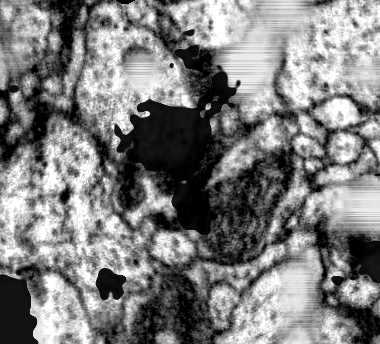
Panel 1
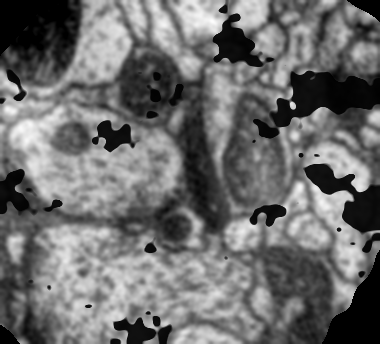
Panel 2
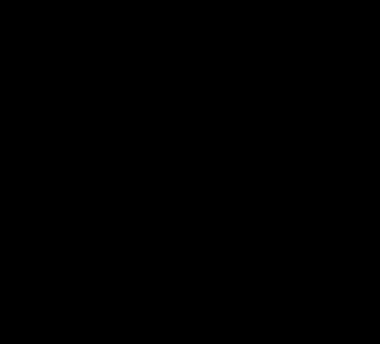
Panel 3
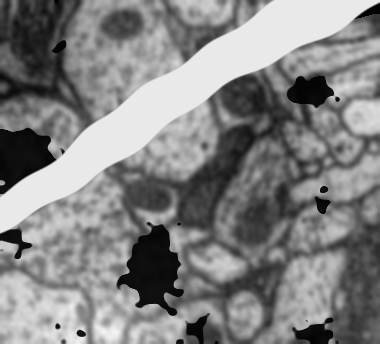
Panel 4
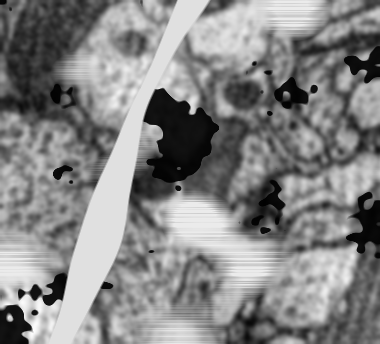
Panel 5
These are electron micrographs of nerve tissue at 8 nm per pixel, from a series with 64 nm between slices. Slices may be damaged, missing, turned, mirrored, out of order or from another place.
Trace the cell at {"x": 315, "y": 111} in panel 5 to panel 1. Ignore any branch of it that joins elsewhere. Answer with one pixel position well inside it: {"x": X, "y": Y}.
{"x": 346, "y": 148}

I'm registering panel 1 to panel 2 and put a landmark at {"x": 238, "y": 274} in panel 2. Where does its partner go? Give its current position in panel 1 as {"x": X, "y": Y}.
{"x": 142, "y": 273}

